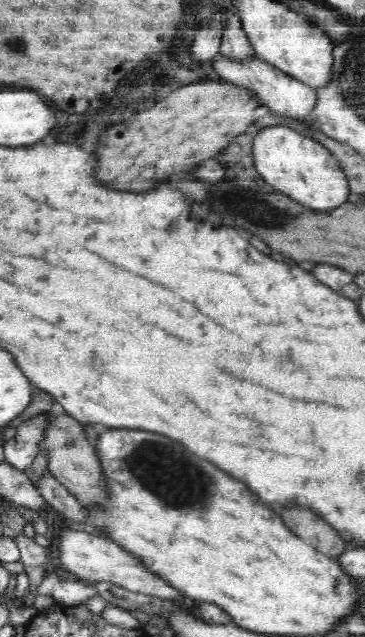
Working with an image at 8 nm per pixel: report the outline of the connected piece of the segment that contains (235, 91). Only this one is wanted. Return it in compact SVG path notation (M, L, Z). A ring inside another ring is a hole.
M205 80L192 85L184 85L176 89L172 95L156 103L156 107L142 111L132 125L114 125L108 129L98 143L96 157L100 161L98 179L108 189L134 189L148 191L150 187L162 183L166 175L182 173L194 169L198 163L216 157L222 152L234 137L245 133L255 122L254 111L260 107L260 100L248 92L248 88L238 88L221 80Z

